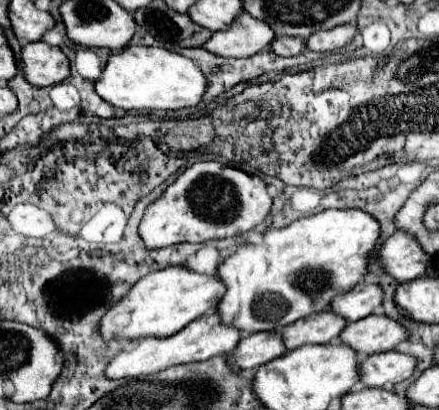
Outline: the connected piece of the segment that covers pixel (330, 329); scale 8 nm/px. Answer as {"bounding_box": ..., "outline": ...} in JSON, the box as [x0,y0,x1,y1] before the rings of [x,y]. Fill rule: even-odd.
{"bounding_box":[281,310,347,350],"outline":[[[323,310],[323,314],[313,314],[311,318],[303,318],[281,328],[281,340],[287,350],[295,350],[303,344],[329,344],[331,340],[337,340],[345,324],[347,322],[343,322],[341,316],[335,316],[331,310]]]}

